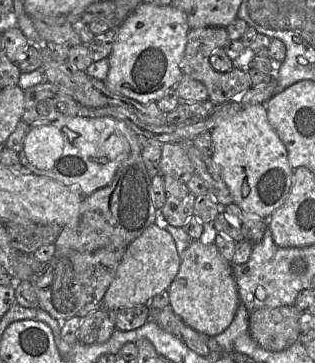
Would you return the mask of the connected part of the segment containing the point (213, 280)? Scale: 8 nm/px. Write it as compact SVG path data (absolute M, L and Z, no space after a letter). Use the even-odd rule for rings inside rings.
M193 240L184 251L180 262L180 268L174 280L168 288L169 306L186 325L202 335L214 337L224 332L234 320L240 299L235 278L232 272L232 264L226 261L217 247L213 244L204 245L199 240Z

